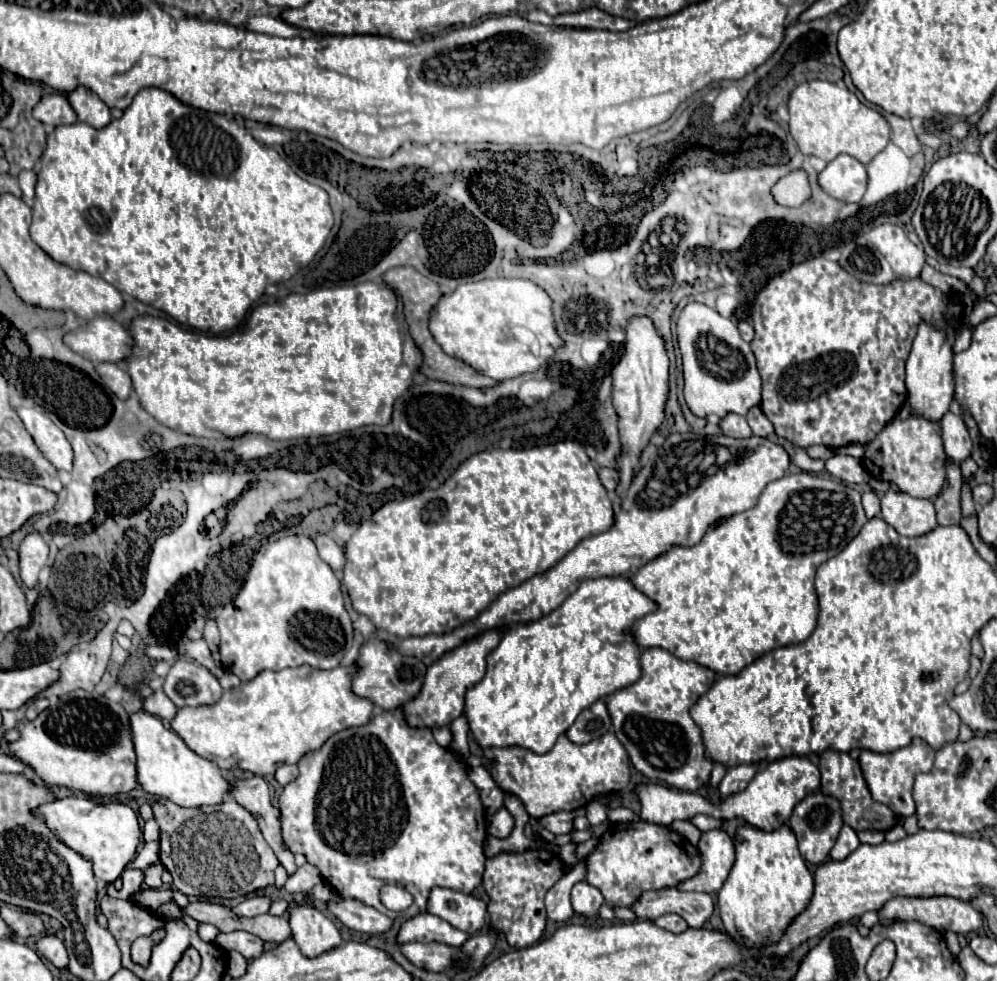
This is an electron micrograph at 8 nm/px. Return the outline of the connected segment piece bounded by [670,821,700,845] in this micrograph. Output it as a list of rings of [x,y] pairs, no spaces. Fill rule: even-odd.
[[[674,821],[670,827],[672,827],[676,833],[680,833],[682,837],[686,837],[692,845],[696,845],[698,839],[700,839],[700,831],[698,831],[690,821]]]

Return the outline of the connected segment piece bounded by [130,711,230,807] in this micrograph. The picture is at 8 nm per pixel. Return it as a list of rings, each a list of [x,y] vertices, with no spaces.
[[[146,711],[130,715],[130,731],[136,753],[136,781],[146,793],[166,797],[180,807],[200,807],[222,803],[228,795],[230,781],[220,773],[220,769],[196,755],[174,731],[166,729],[162,719]]]

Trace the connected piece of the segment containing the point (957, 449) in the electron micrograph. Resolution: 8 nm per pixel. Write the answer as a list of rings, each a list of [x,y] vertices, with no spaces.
[[[948,411],[942,417],[942,441],[944,441],[944,451],[950,459],[964,461],[972,453],[972,439],[968,435],[968,429],[964,425],[962,415]]]

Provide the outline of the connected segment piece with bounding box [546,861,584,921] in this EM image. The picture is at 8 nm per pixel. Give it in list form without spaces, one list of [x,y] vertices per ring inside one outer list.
[[[584,861],[574,865],[574,869],[562,875],[546,893],[546,913],[552,921],[568,921],[574,915],[570,905],[570,889],[574,883],[584,879]]]

